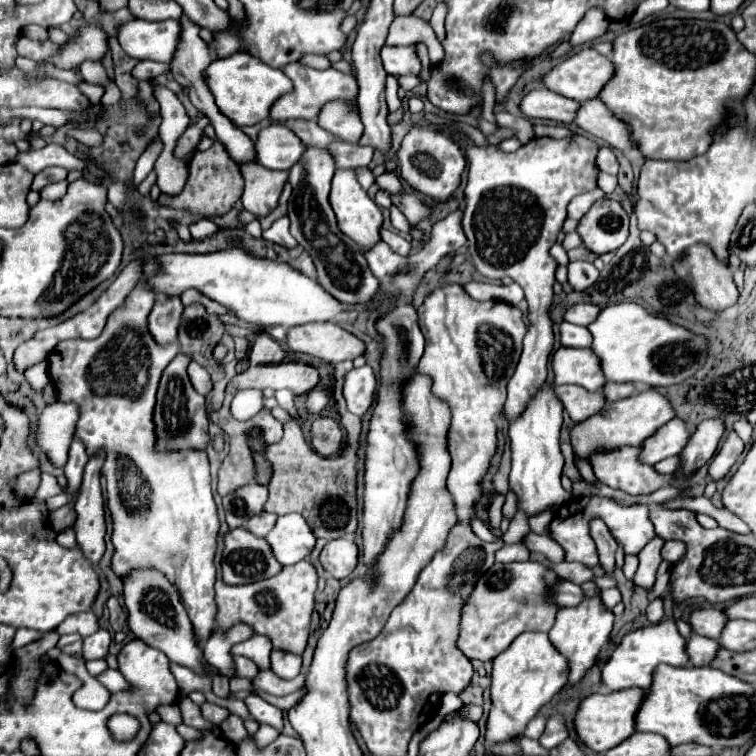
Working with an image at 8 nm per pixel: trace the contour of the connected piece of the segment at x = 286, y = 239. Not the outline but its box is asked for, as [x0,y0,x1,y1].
[263,216,297,248]

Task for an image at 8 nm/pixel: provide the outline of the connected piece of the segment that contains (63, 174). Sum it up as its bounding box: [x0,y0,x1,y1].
[31,168,67,190]

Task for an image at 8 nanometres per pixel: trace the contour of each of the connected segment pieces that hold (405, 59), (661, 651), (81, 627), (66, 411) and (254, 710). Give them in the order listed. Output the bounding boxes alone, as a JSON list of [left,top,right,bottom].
[[381,44,421,76],[601,608,689,690],[57,612,99,638],[35,404,77,468],[244,694,283,732]]

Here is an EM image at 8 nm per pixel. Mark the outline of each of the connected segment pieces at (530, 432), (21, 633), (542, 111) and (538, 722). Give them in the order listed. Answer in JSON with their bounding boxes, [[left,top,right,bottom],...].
[[509,386,571,516],[13,628,43,648],[519,88,579,124],[524,716,547,740]]

